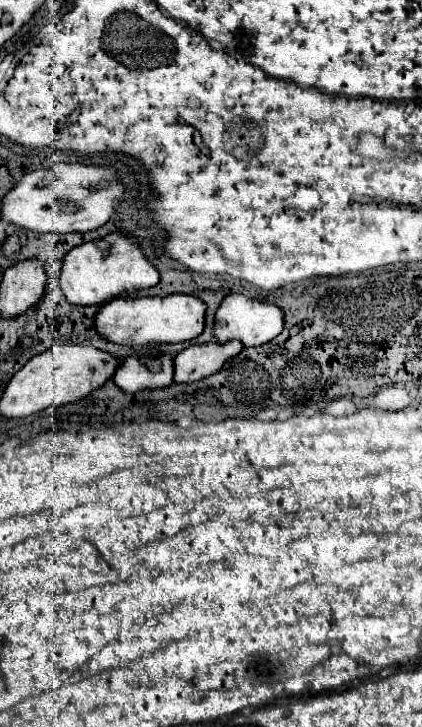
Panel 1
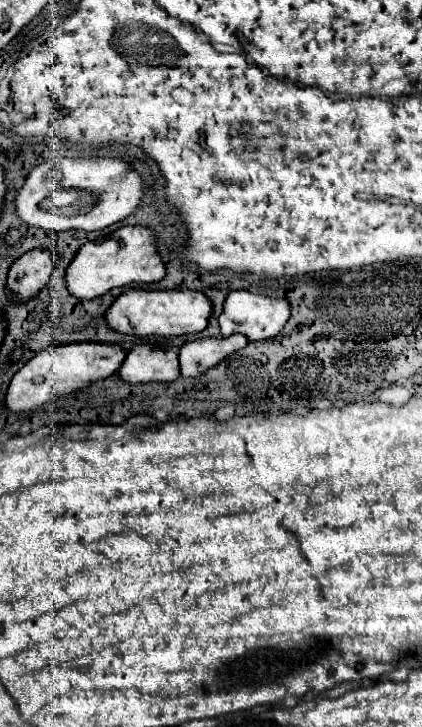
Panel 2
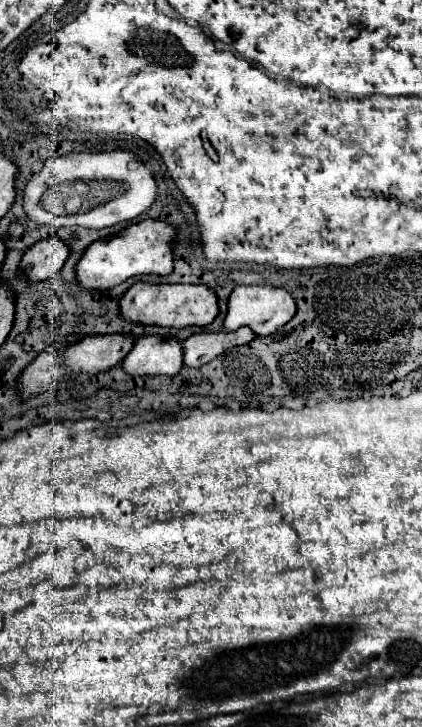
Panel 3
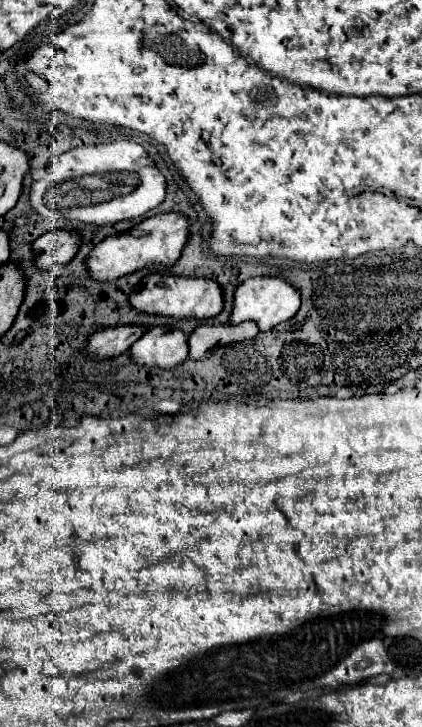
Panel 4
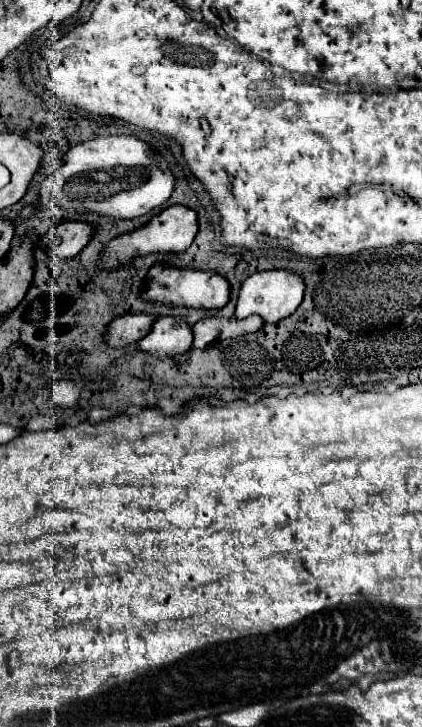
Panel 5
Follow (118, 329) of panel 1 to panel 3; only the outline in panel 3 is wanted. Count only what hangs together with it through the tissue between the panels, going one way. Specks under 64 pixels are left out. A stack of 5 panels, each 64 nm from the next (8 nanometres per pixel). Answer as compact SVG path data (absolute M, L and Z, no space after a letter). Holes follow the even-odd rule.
M136 282L126 290L120 300L120 318L140 326L162 326L162 328L188 328L208 326L218 314L218 300L206 286L192 284L150 284Z

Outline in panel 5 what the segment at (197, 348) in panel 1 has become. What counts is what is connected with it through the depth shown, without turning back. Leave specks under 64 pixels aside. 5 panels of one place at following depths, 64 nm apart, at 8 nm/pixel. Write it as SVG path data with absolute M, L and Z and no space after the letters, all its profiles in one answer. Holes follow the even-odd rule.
M250 316L244 320L236 320L236 318L206 318L194 324L192 334L194 334L194 342L192 348L208 348L210 344L214 344L216 340L226 340L226 338L236 338L236 336L244 336L244 334L252 334L258 332L262 328L262 320L258 316Z

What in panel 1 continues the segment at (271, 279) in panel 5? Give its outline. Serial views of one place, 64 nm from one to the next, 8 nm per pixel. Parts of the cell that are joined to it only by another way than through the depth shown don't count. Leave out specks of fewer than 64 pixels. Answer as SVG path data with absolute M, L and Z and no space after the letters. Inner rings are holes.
M230 294L224 298L224 302L218 306L214 316L214 338L218 344L226 344L230 340L240 340L244 348L262 346L276 338L284 328L284 314L274 304L264 304L258 300L250 300L242 294Z

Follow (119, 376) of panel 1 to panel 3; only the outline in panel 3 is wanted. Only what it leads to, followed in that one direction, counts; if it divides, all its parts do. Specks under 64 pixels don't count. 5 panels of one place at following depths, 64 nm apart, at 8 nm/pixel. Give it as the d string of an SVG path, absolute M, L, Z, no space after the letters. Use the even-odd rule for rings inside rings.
M144 336L124 358L122 368L130 376L176 376L182 368L182 346L176 340Z

